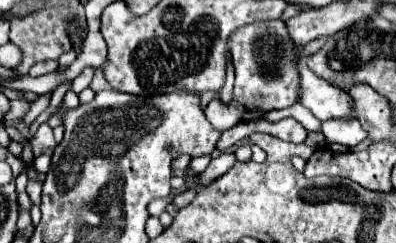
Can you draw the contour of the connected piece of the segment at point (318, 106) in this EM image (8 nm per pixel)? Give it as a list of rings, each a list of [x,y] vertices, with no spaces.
[[[300,67],[300,91],[298,101],[310,109],[310,113],[320,119],[338,119],[338,117],[354,117],[352,115],[352,101],[348,95],[330,85],[328,81],[316,77],[308,67]]]

